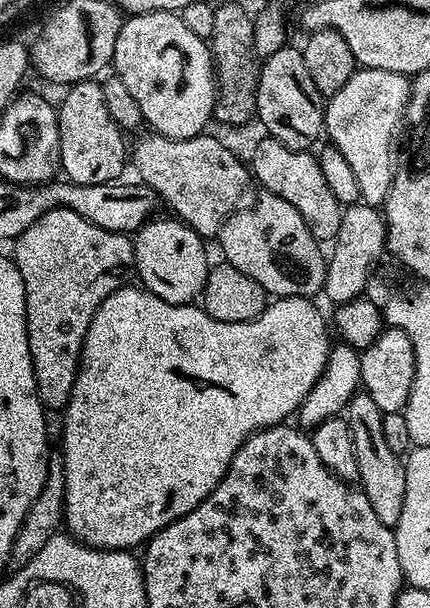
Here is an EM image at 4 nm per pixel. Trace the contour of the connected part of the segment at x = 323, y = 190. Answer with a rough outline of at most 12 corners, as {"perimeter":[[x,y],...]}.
{"perimeter":[[263,140],[249,159],[259,188],[285,198],[320,242],[344,205],[318,155]]}

